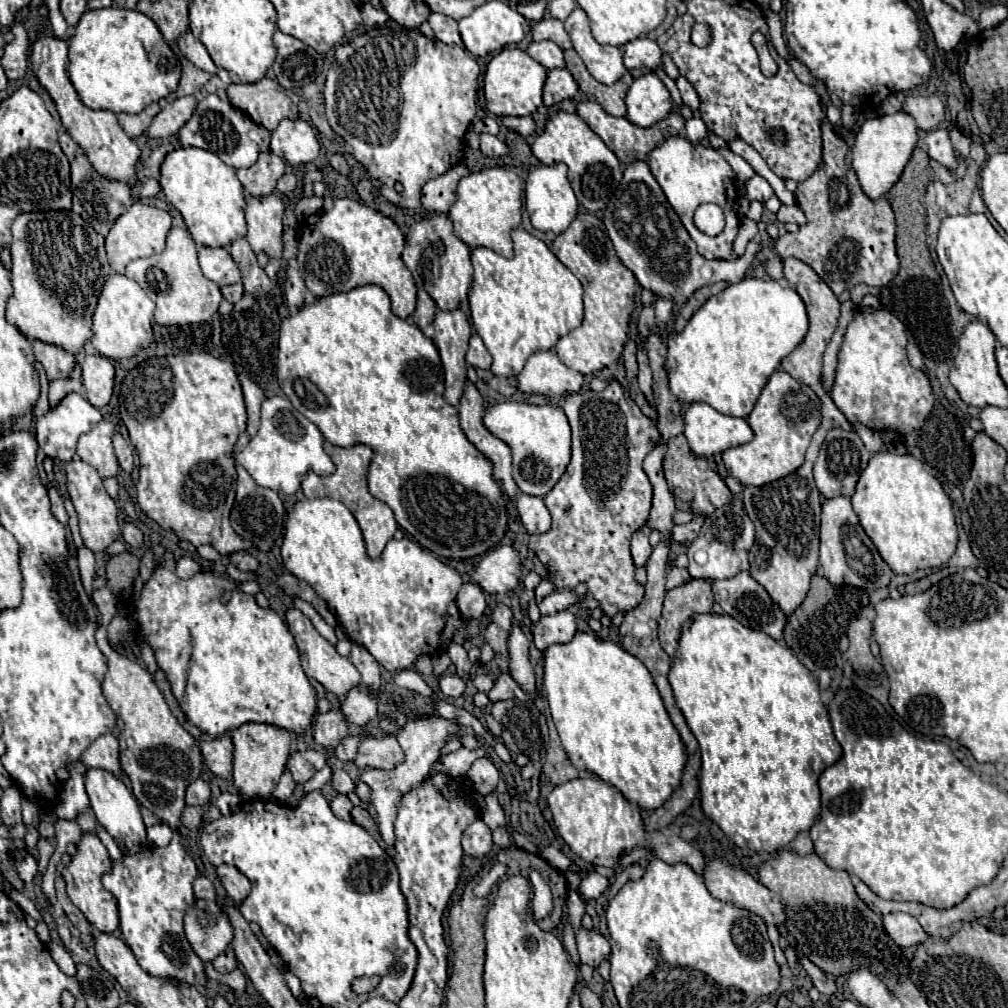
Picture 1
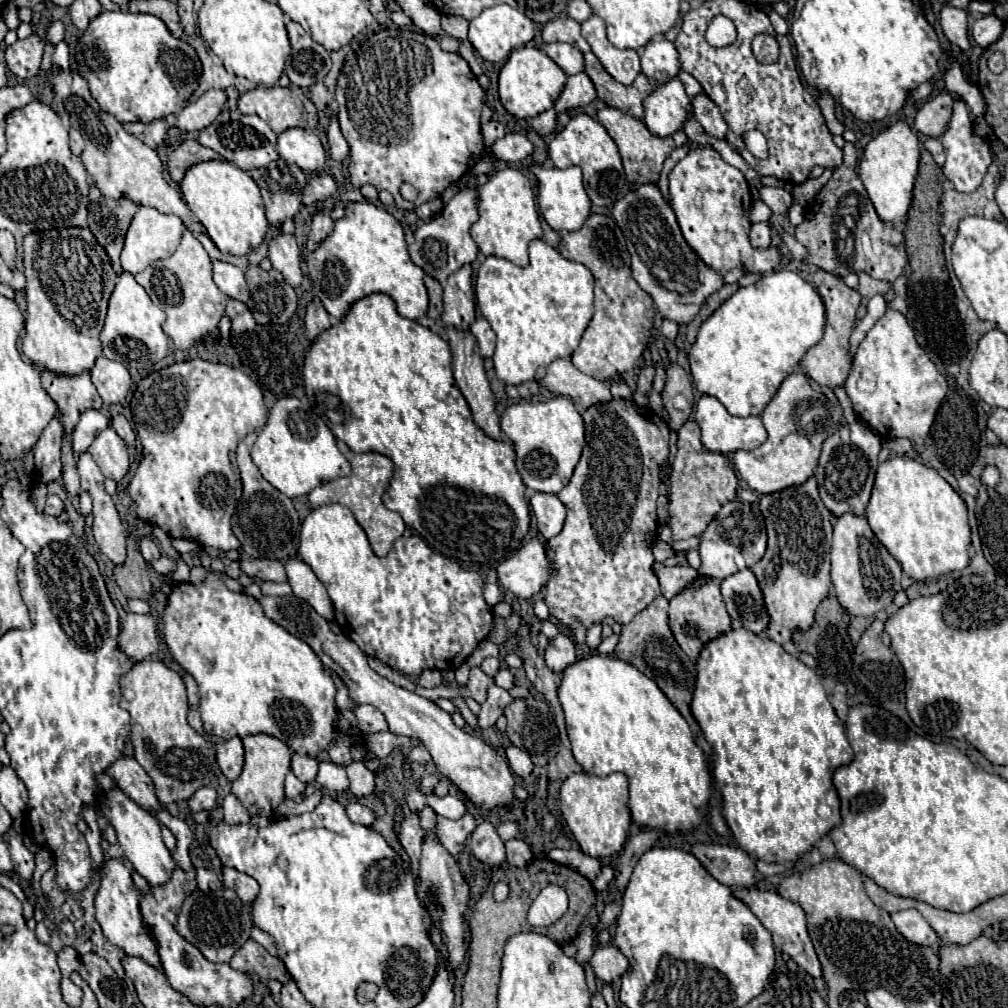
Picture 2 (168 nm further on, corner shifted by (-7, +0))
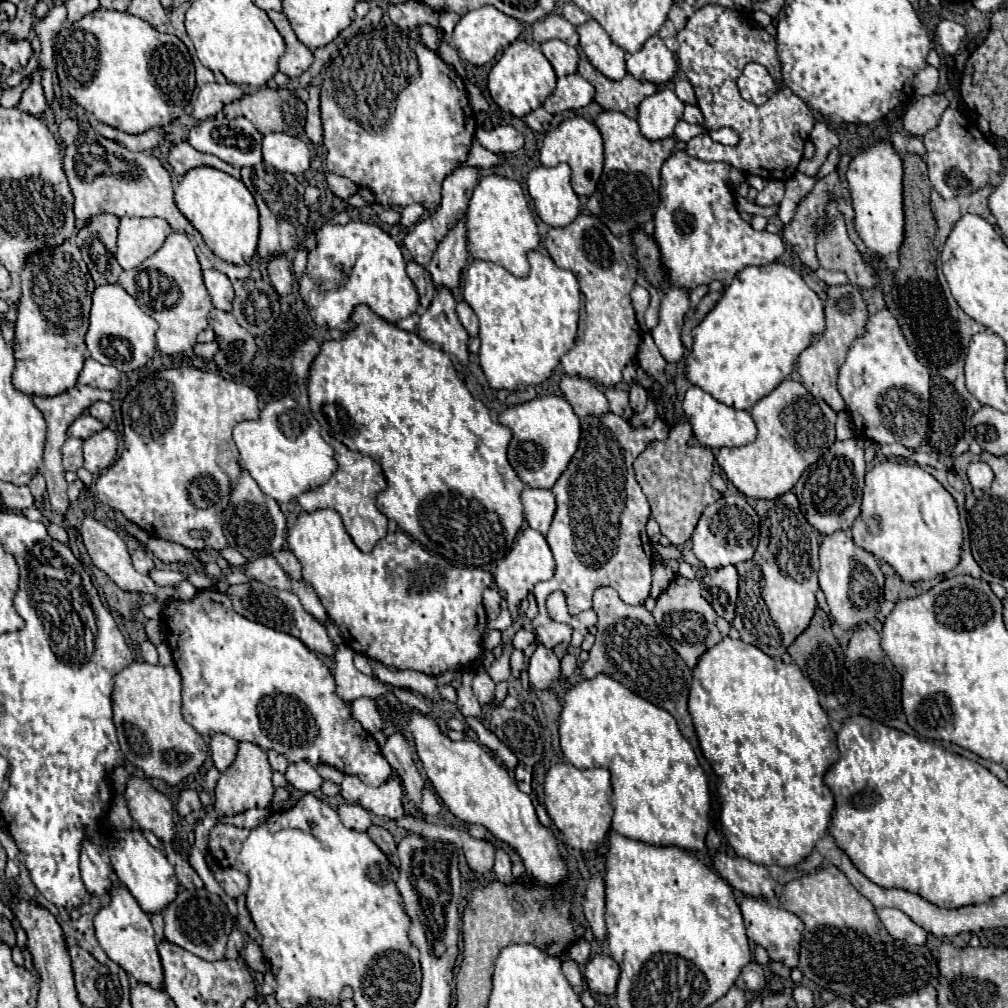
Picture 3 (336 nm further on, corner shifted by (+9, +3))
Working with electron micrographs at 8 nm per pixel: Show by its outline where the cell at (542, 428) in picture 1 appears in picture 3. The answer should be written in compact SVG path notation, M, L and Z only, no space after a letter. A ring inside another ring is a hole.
M542 395L522 405L508 407L500 413L498 421L512 431L508 461L516 475L530 487L552 489L576 453L580 441L580 421L574 415L570 403L558 395Z

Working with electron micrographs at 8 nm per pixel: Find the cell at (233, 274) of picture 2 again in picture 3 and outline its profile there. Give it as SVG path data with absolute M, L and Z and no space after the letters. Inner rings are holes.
M204 269L204 283L212 297L214 307L220 307L222 311L230 311L234 299L234 289L230 279L216 269Z

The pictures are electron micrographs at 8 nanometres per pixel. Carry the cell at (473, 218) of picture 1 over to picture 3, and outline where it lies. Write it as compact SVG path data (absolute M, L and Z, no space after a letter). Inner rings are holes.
M486 175L478 181L466 211L466 241L474 259L498 263L516 277L528 275L526 253L538 247L540 237L518 181L500 175Z

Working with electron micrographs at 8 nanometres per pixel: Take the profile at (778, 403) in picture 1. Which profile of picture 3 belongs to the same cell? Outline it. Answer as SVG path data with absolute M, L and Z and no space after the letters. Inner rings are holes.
M784 379L772 393L760 399L750 415L758 427L756 441L744 447L723 447L718 451L718 465L730 483L752 499L774 499L790 491L806 467L810 467L836 439L834 421L836 413L814 399L802 383Z

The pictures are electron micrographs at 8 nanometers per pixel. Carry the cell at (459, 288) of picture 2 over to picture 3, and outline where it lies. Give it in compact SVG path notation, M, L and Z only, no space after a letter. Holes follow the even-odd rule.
M464 219L458 221L448 237L438 245L430 265L428 273L432 275L436 289L450 289L454 295L458 295L458 283L462 269L466 267L466 235L464 235Z

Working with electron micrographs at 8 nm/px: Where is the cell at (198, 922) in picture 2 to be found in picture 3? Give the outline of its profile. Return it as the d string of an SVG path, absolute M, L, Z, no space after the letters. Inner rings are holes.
M180 887L176 899L164 909L162 915L164 915L164 937L170 943L180 945L206 961L218 961L224 957L228 935L234 929L234 919L228 913L228 907L220 895L210 891L188 891Z

